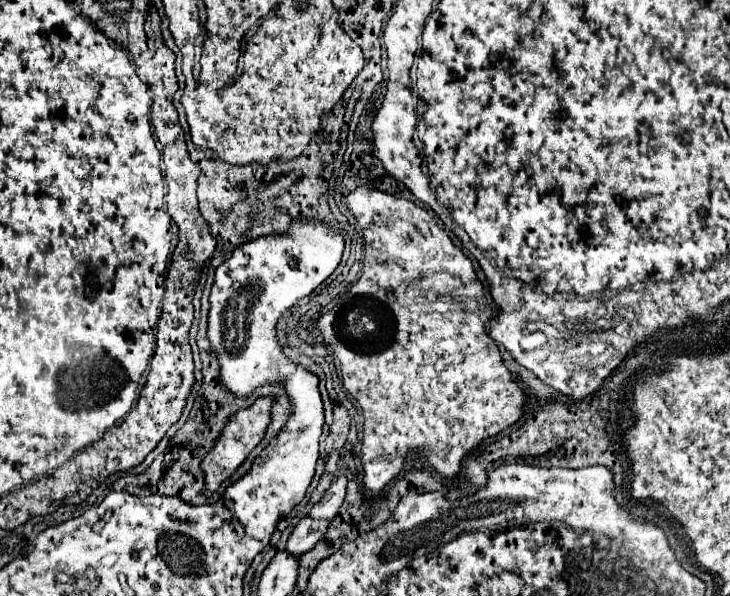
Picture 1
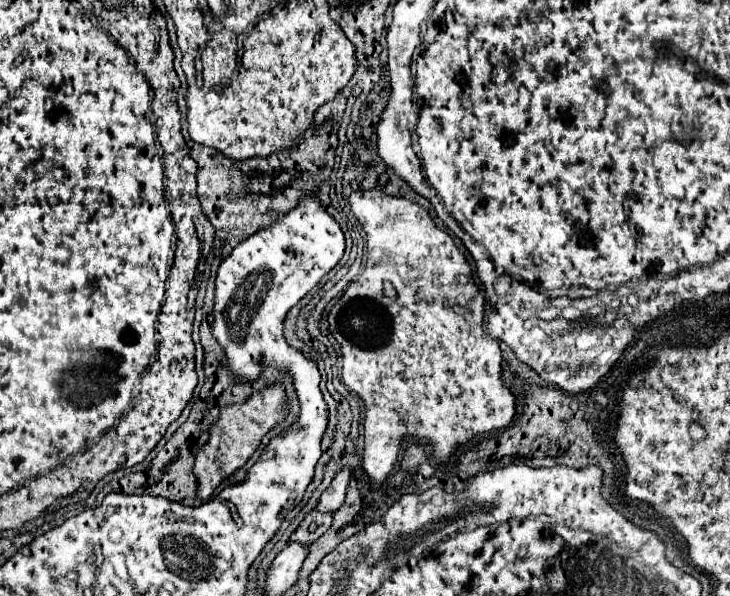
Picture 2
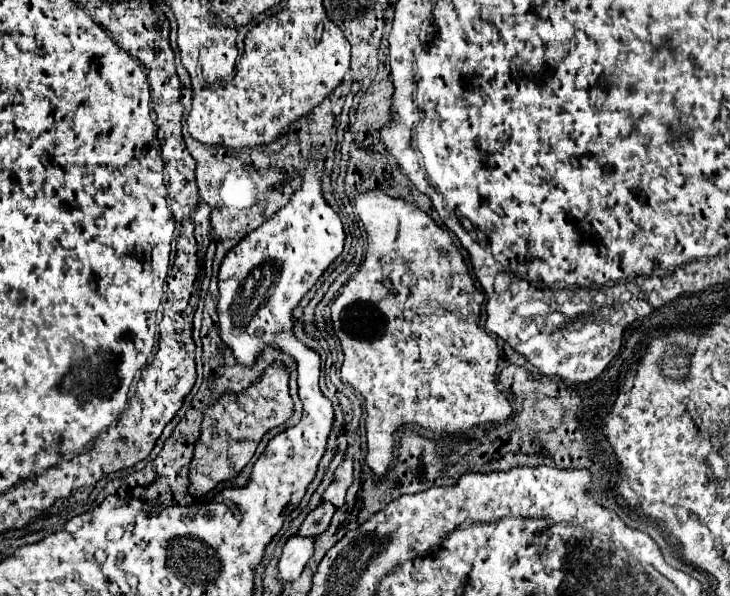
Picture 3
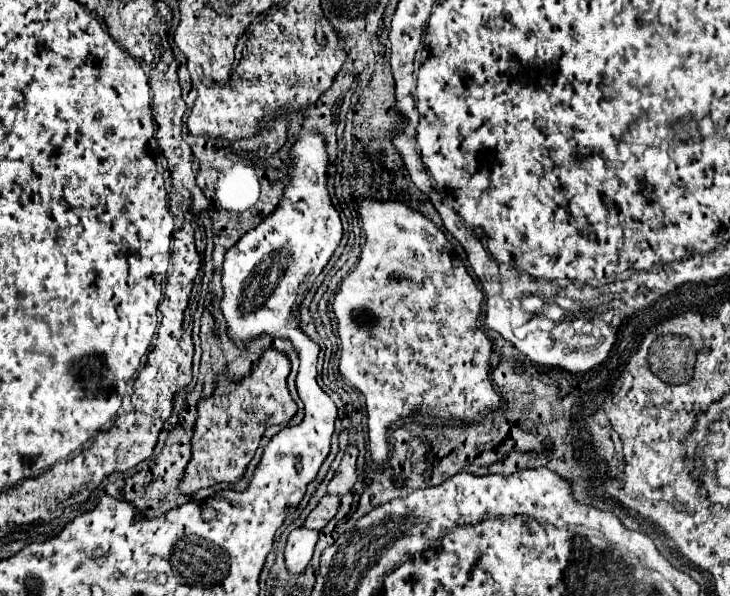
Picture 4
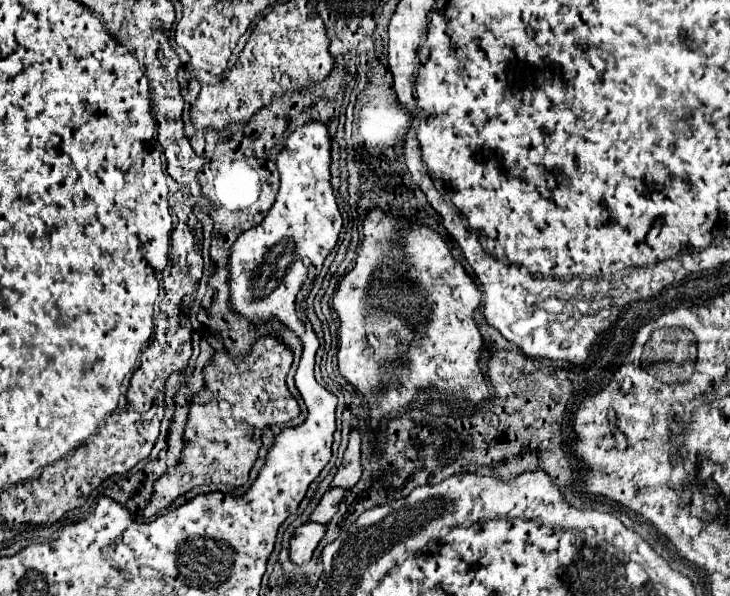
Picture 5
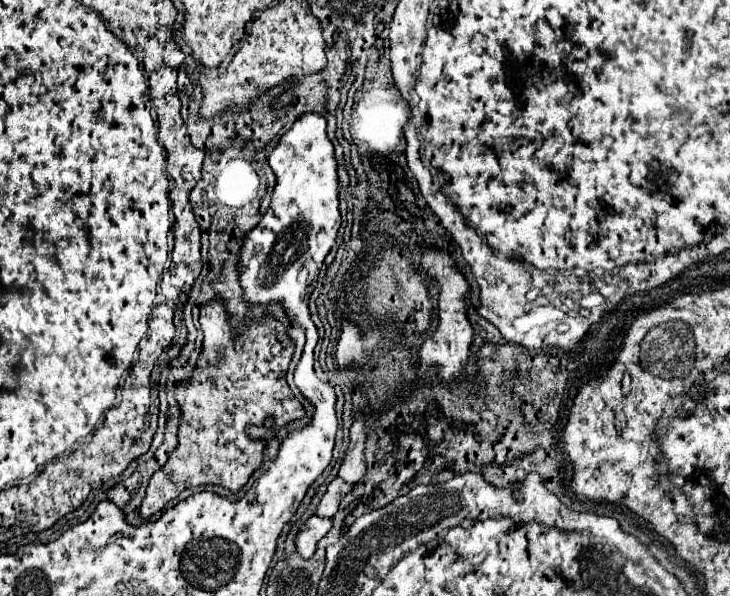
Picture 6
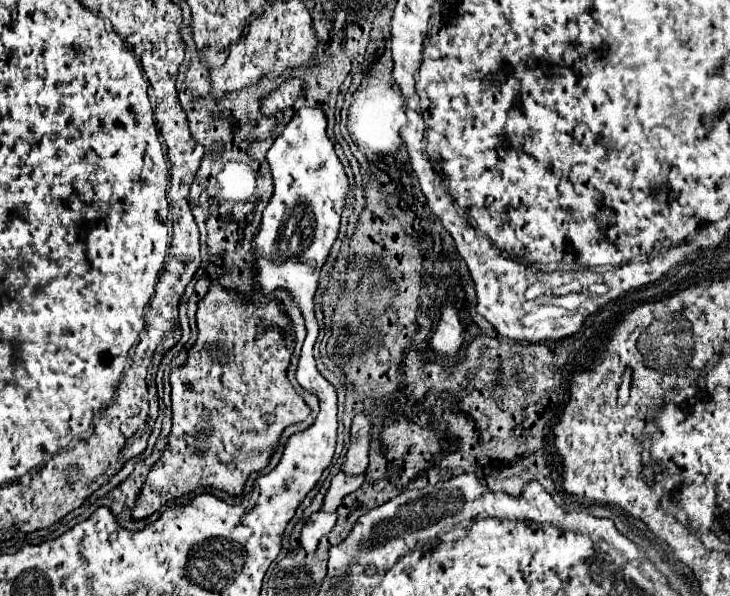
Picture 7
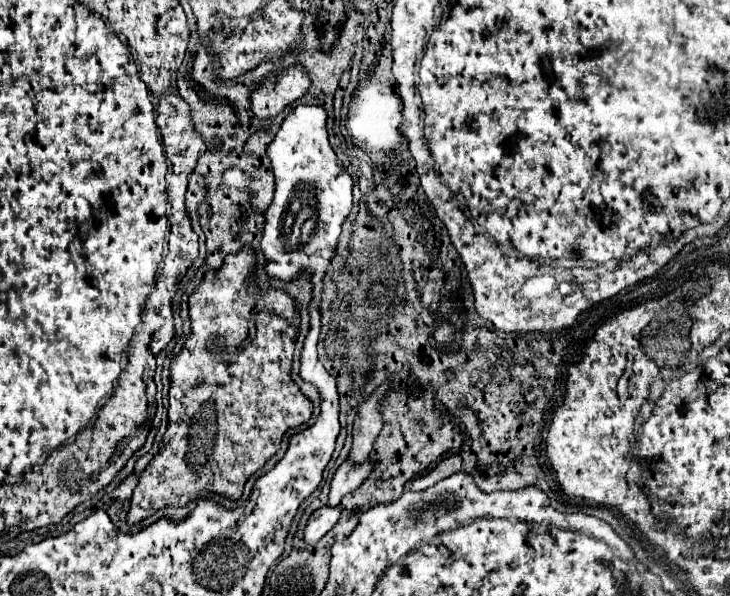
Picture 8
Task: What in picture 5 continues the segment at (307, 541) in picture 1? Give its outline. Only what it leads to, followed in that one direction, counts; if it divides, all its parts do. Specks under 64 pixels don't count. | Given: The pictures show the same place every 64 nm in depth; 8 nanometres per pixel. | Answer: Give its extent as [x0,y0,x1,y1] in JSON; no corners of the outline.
[310,488,346,524]

